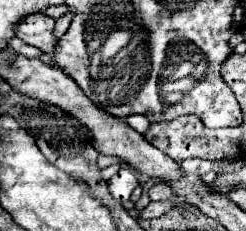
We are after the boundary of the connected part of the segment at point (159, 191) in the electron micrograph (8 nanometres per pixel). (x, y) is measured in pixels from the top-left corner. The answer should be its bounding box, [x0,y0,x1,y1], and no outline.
[149,182,173,200]

